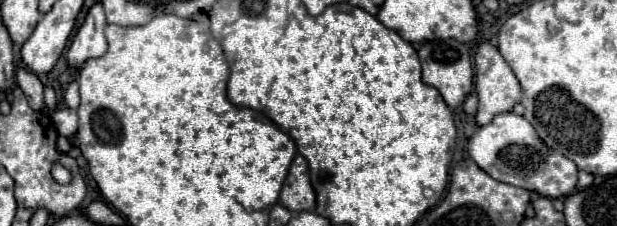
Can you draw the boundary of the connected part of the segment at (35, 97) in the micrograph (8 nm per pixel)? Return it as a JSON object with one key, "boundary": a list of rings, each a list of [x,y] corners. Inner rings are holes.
{"boundary":[[[18,68],[18,70],[16,70],[16,82],[18,82],[18,86],[24,90],[24,94],[26,94],[28,102],[30,102],[30,106],[32,106],[34,110],[48,110],[48,108],[44,106],[44,100],[42,100],[42,90],[44,90],[44,86],[42,86],[42,82],[38,80],[38,76],[36,76],[34,72],[30,72],[30,70],[26,70],[26,68]]]}

